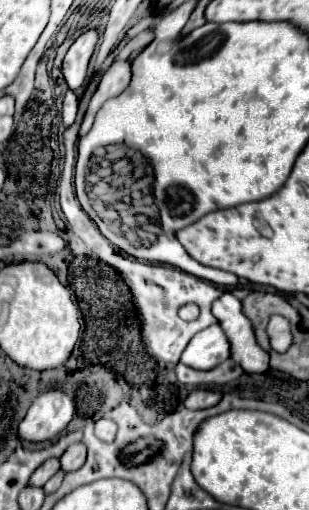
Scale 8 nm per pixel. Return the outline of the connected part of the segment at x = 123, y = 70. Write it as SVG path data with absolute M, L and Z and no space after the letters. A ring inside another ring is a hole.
M117 60L113 62L107 72L103 74L91 102L89 102L89 108L85 112L85 118L83 118L83 124L81 124L81 130L79 130L79 136L85 136L93 124L93 118L97 114L97 110L101 108L101 104L117 94L121 94L131 82L131 60Z

